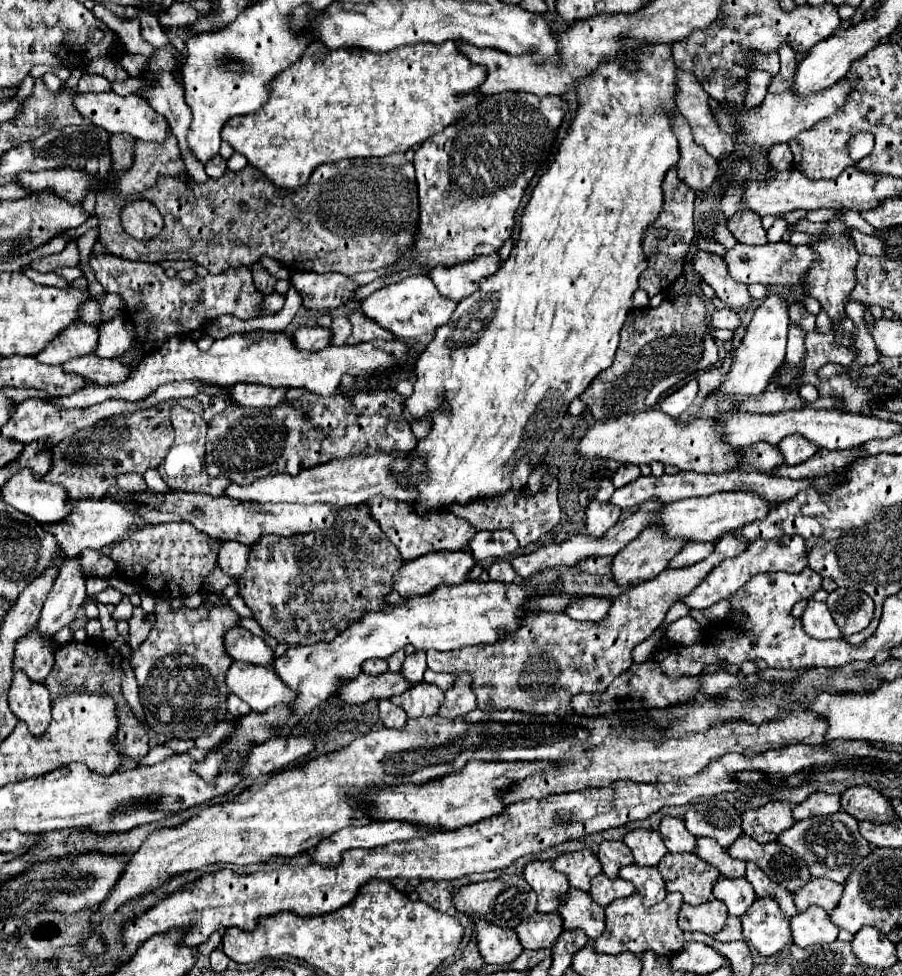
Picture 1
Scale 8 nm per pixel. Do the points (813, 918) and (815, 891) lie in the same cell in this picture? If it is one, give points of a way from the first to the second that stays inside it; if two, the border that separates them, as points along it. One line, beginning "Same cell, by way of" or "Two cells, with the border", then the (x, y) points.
Two cells, with the border (799, 912), (804, 912), (805, 910), (811, 908), (811, 906), (817, 905), (818, 907), (824, 909), (826, 913), (829, 914)

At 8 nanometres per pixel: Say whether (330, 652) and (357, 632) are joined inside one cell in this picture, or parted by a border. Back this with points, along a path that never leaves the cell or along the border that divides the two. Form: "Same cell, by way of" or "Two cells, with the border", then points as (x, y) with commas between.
Same cell, by way of (343, 650)

